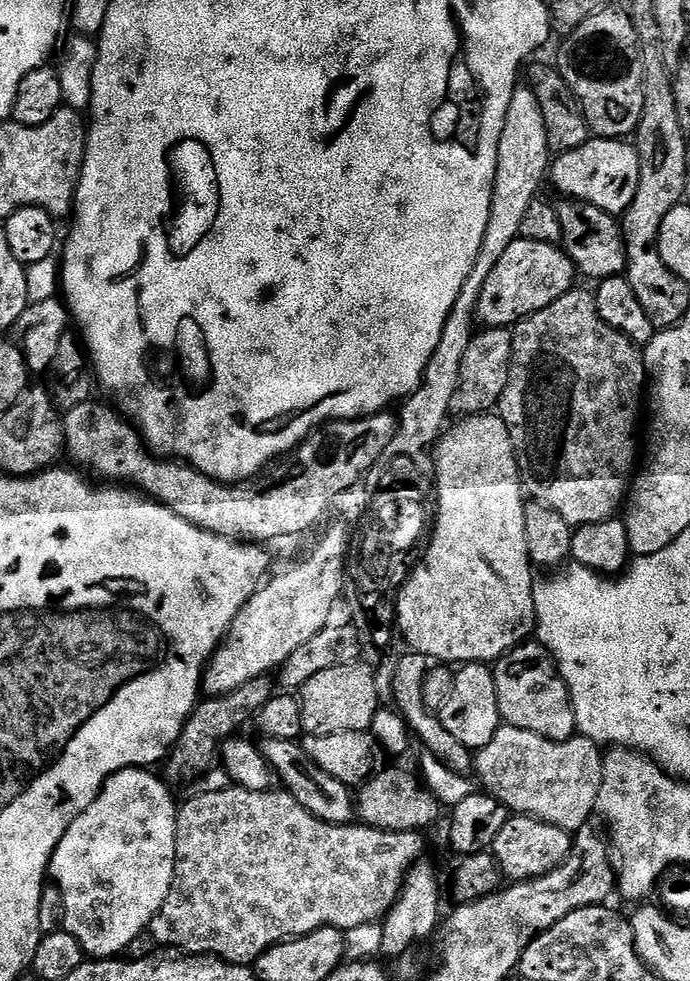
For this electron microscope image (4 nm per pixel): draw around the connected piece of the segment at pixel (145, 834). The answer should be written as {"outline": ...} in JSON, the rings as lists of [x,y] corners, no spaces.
{"outline":[[[128,768],[112,776],[88,809],[74,818],[48,857],[47,875],[60,891],[64,928],[80,943],[81,950],[88,955],[85,957],[96,962],[124,954],[134,938],[145,935],[162,903],[161,897],[156,897],[156,851],[160,844],[152,837],[152,831],[164,820],[169,789],[161,777],[160,781],[152,774],[142,768]]]}

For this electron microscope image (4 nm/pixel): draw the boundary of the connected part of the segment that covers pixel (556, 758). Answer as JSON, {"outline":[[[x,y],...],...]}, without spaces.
{"outline":[[[497,738],[479,753],[476,768],[480,771],[483,791],[495,797],[508,810],[527,814],[538,821],[564,826],[580,812],[587,796],[597,793],[598,772],[592,769],[592,741],[573,738],[544,746],[519,744],[516,740]]]}

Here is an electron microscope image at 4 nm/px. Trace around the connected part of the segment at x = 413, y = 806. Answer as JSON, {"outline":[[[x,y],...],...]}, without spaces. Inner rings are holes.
{"outline":[[[388,768],[369,779],[359,789],[358,806],[365,825],[372,830],[383,830],[389,834],[397,832],[423,833],[440,816],[442,805],[427,787],[421,786],[412,776],[407,776],[400,768]],[[420,787],[420,788],[419,788]]]}

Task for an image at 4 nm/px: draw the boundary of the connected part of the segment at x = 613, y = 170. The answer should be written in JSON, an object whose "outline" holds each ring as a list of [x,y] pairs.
{"outline":[[[589,139],[589,144],[572,148],[551,161],[546,180],[560,196],[585,204],[592,212],[605,212],[608,216],[620,216],[632,200],[633,181],[628,181],[628,156],[623,143],[614,140]]]}

